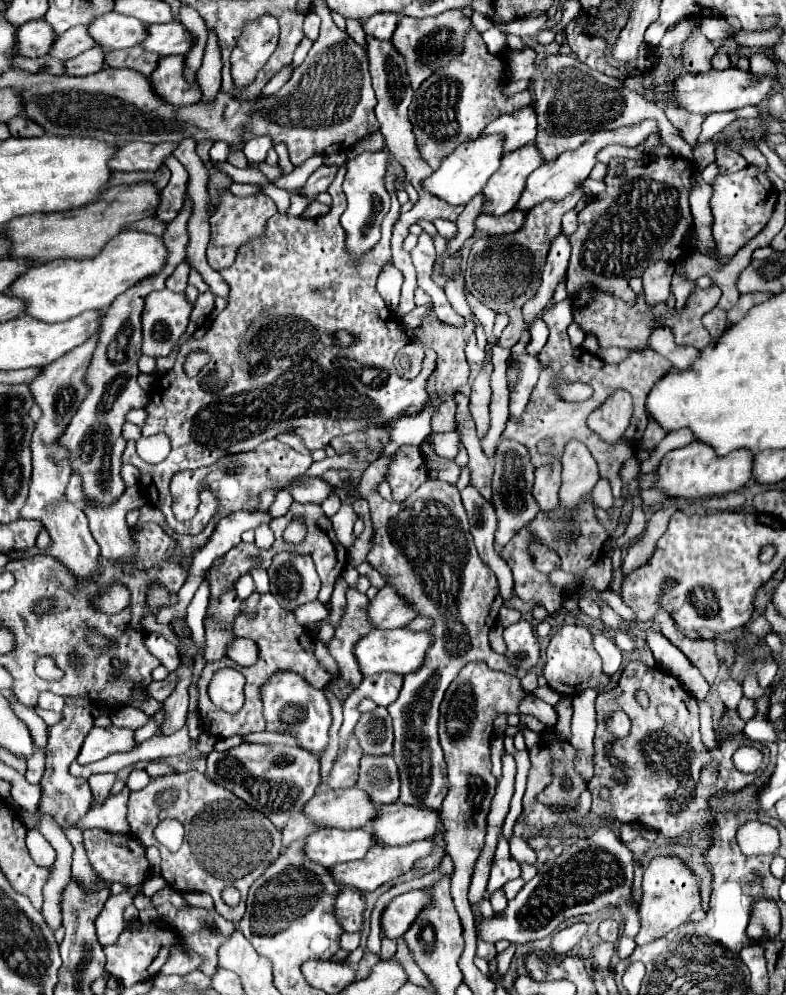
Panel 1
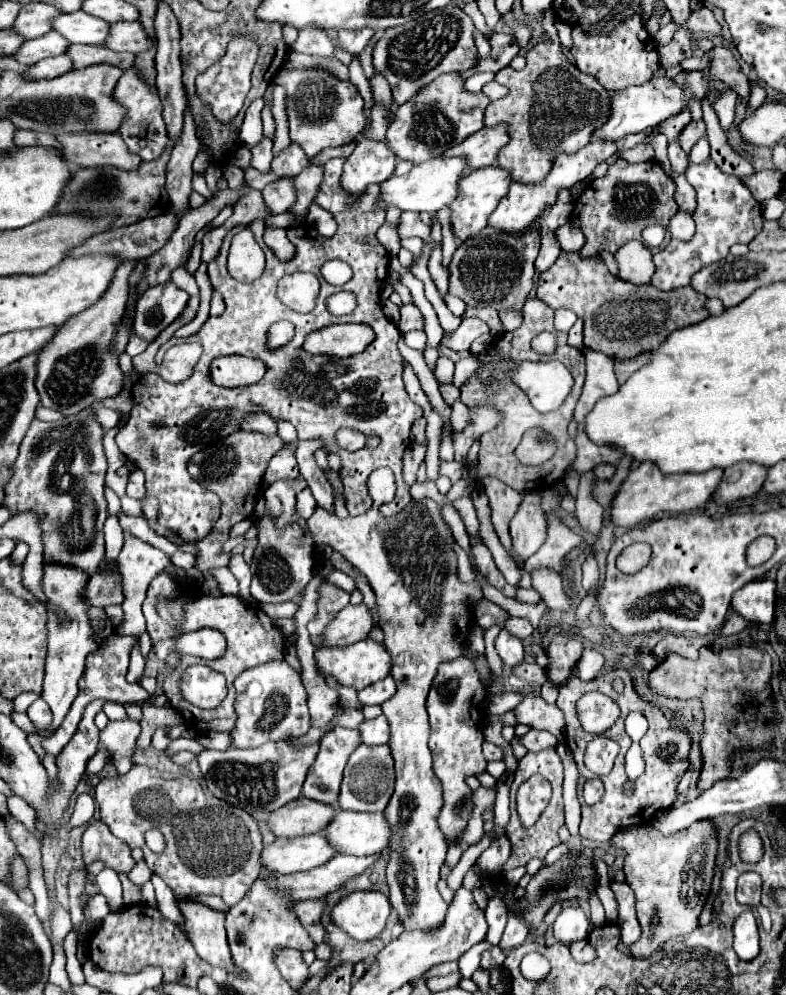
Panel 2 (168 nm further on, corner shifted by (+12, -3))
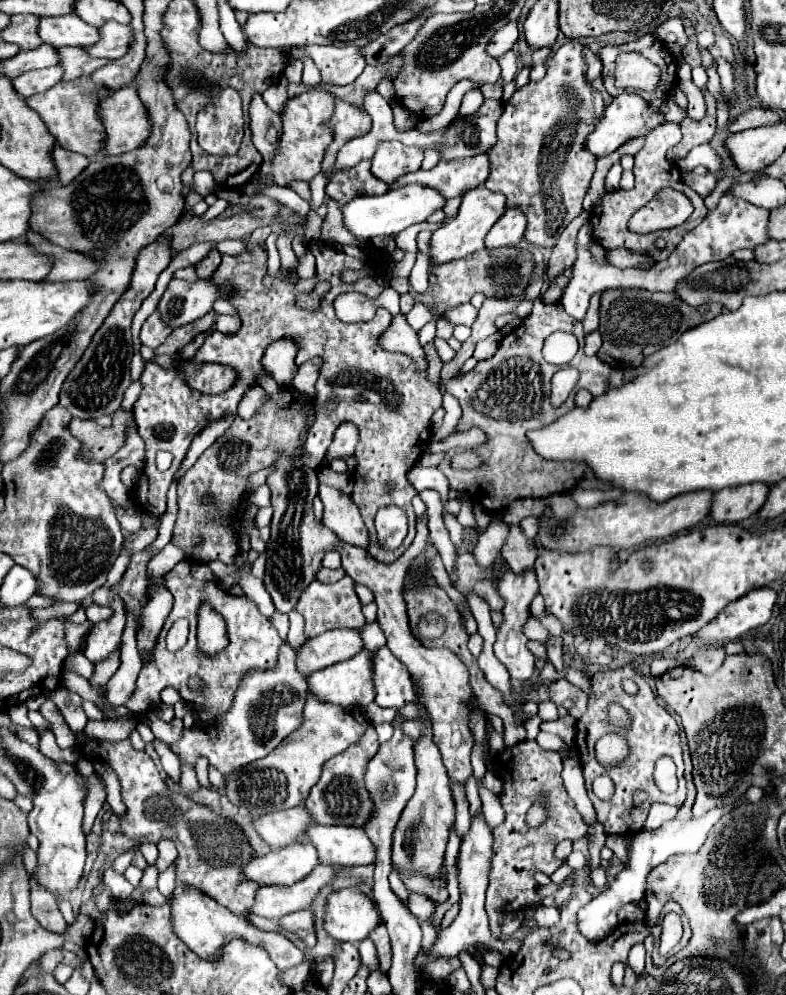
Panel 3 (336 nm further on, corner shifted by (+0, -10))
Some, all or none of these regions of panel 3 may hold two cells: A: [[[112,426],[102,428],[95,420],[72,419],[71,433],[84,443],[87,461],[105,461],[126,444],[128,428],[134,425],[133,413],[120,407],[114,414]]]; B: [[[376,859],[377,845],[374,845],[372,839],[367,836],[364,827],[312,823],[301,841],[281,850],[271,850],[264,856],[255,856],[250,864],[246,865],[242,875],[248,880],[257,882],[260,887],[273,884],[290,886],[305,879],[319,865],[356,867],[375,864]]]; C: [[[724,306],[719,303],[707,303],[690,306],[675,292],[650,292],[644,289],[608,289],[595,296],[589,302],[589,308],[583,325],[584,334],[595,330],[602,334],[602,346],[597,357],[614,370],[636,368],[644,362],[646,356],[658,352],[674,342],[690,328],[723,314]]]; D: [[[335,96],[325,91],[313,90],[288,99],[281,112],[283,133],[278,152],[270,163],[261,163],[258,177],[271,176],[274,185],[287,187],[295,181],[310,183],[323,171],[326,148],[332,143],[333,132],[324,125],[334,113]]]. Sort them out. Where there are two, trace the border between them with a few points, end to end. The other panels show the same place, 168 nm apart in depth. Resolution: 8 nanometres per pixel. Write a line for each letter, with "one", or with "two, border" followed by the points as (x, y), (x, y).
A: one
B: two, border (301, 840), (309, 842), (317, 850), (318, 859), (321, 864)
C: two, border (601, 294), (598, 298), (599, 328)
D: one

